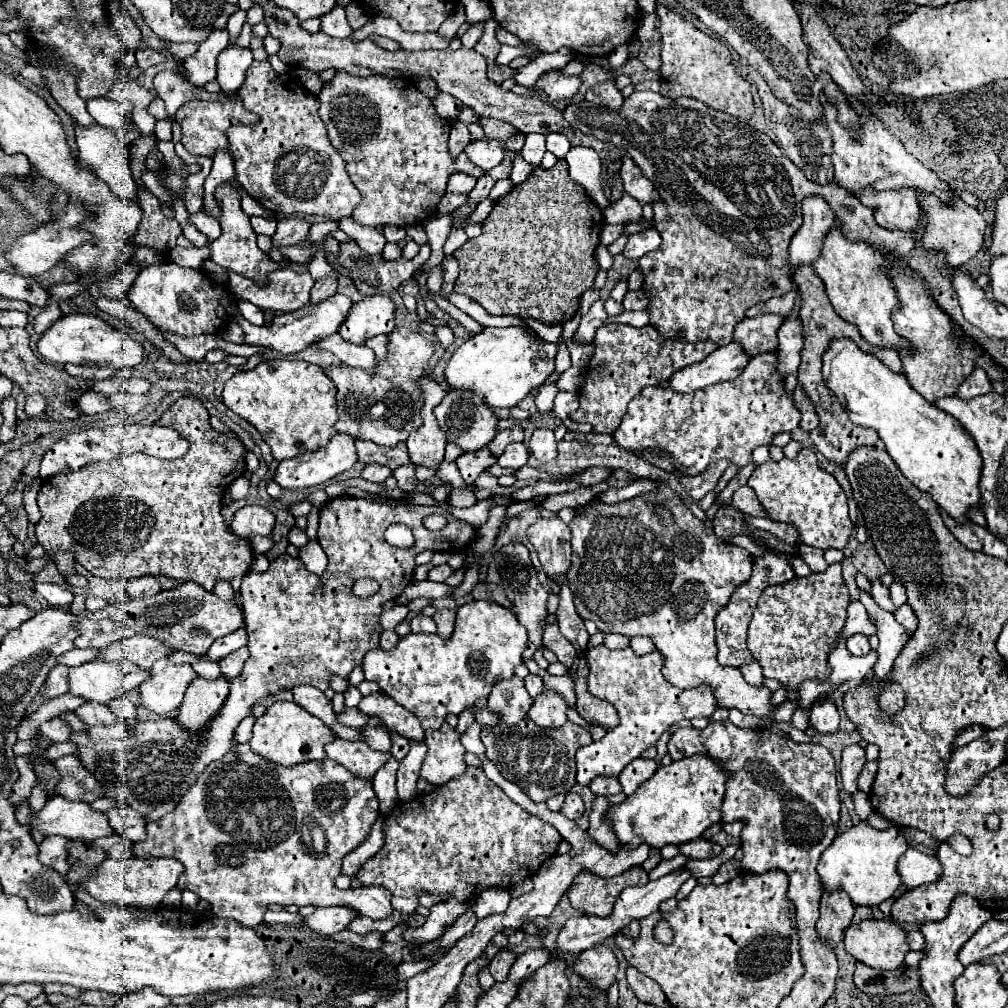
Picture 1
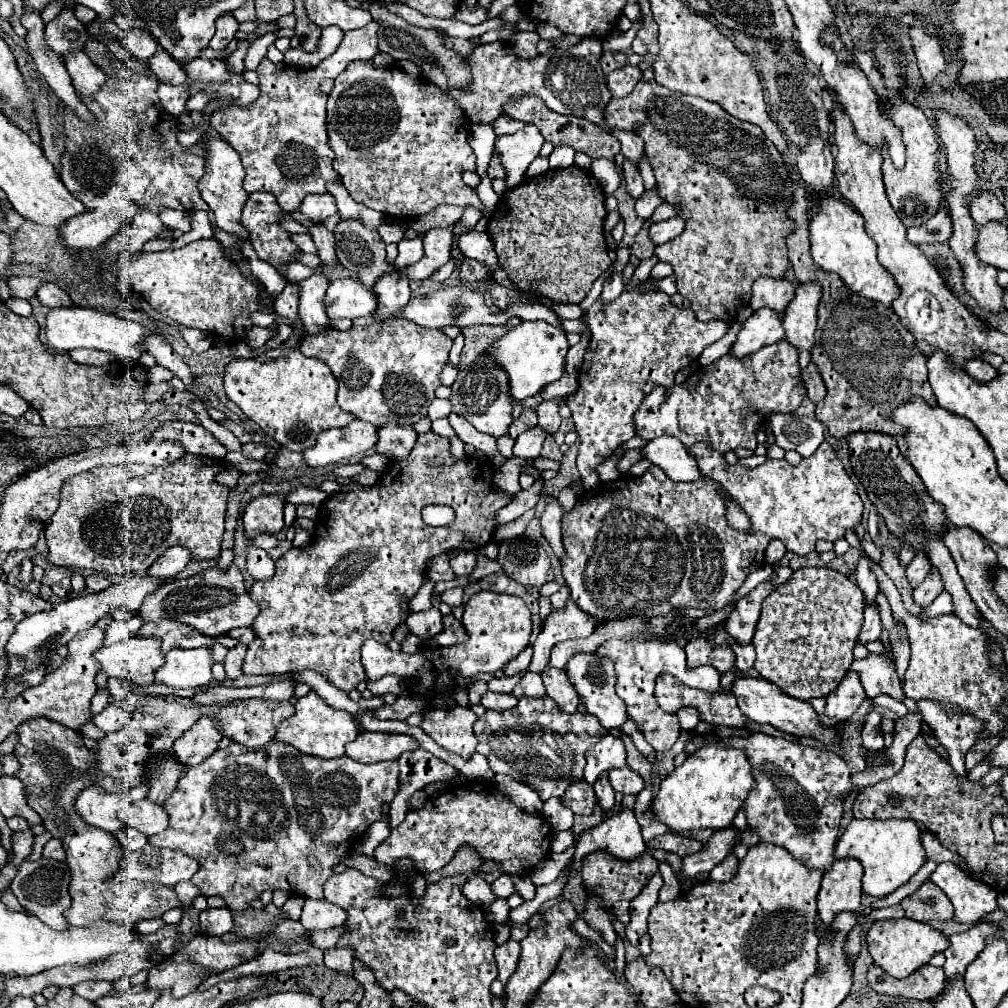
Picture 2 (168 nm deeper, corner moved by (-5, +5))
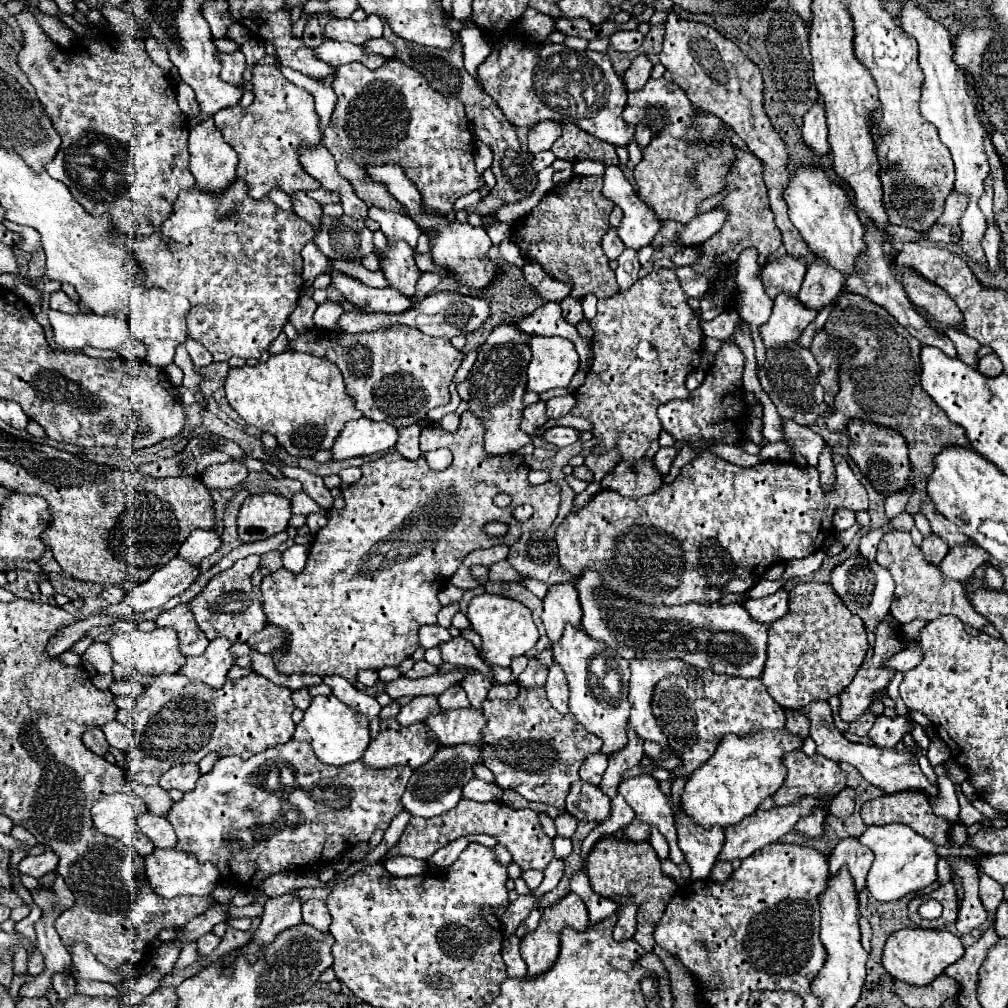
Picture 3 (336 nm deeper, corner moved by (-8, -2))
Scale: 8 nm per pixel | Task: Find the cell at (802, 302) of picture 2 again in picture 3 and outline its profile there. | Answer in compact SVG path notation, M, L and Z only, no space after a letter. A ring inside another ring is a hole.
M814 256L812 264L808 264L808 272L804 276L798 300L808 308L820 310L838 296L844 282L846 276L842 272L828 268L828 264L824 264L818 256Z

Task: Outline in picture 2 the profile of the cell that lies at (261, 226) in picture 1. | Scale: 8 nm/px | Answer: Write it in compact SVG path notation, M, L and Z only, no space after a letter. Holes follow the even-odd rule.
M291 233L289 239L291 239L301 251L305 251L305 253L315 253L315 243L313 243L313 239L311 239L309 233Z

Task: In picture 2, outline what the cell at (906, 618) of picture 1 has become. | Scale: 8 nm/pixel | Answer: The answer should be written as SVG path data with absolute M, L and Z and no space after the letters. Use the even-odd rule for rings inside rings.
M933 569L933 571L927 575L927 579L913 591L913 599L915 599L915 603L917 603L919 607L927 607L927 605L933 603L933 599L935 599L941 591L943 591L943 587L941 587L941 575L939 575L937 569Z

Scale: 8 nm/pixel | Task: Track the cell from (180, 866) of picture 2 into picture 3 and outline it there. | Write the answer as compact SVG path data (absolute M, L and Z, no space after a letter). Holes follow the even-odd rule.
M156 848L150 856L146 856L146 876L152 886L152 890L164 898L176 898L176 896L208 896L218 884L220 872L212 862L200 864L192 854L180 852L176 848L172 850L160 850Z

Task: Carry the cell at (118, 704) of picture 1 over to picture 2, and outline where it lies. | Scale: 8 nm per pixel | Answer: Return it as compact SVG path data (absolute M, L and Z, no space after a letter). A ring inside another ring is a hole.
M109 679L107 687L109 687L111 697L115 697L115 699L125 699L125 697L127 697L127 689L125 689L123 681L119 681L119 679Z

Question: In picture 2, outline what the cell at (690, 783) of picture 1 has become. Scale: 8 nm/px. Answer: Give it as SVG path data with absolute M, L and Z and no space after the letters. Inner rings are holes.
M721 743L707 745L695 755L689 755L683 765L661 779L659 791L651 801L651 813L655 821L665 823L673 833L725 829L731 825L753 785L755 781L743 749L731 749Z

